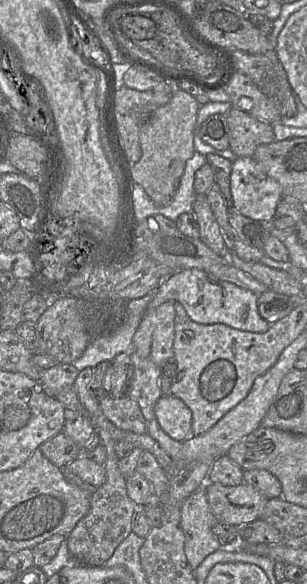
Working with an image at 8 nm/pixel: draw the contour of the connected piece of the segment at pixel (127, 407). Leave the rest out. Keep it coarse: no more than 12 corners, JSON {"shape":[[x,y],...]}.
{"shape":[[129,396],[99,399],[103,415],[117,428],[147,433],[139,404]]}

